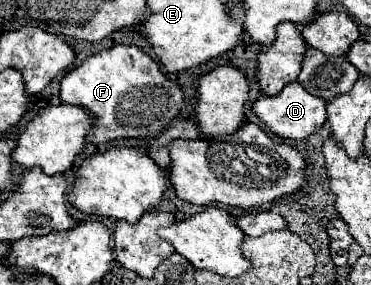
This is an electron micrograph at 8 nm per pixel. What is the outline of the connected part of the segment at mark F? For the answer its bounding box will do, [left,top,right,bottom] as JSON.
[61,44,183,144]

